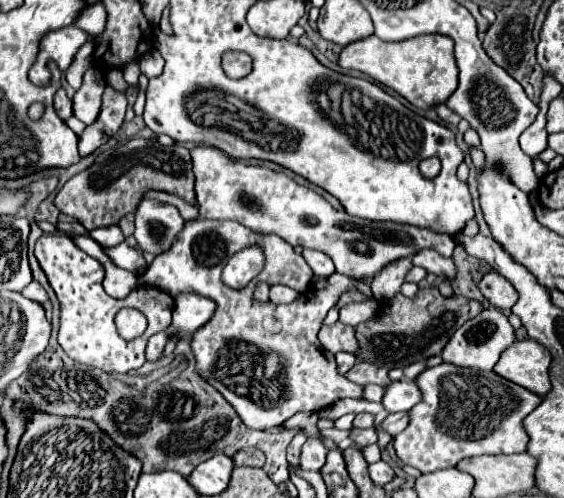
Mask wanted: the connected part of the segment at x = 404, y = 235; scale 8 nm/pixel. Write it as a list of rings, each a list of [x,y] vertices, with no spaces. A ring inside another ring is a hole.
[[[199,145],[191,149],[195,173],[195,199],[201,219],[231,219],[257,233],[273,233],[293,247],[309,247],[327,253],[337,273],[347,277],[373,277],[387,263],[411,257],[417,249],[437,249],[451,257],[455,243],[443,233],[395,221],[367,221],[345,211],[335,211],[321,195],[297,185],[285,173],[259,165],[241,163],[217,147]],[[365,227],[365,229],[363,229]]]

